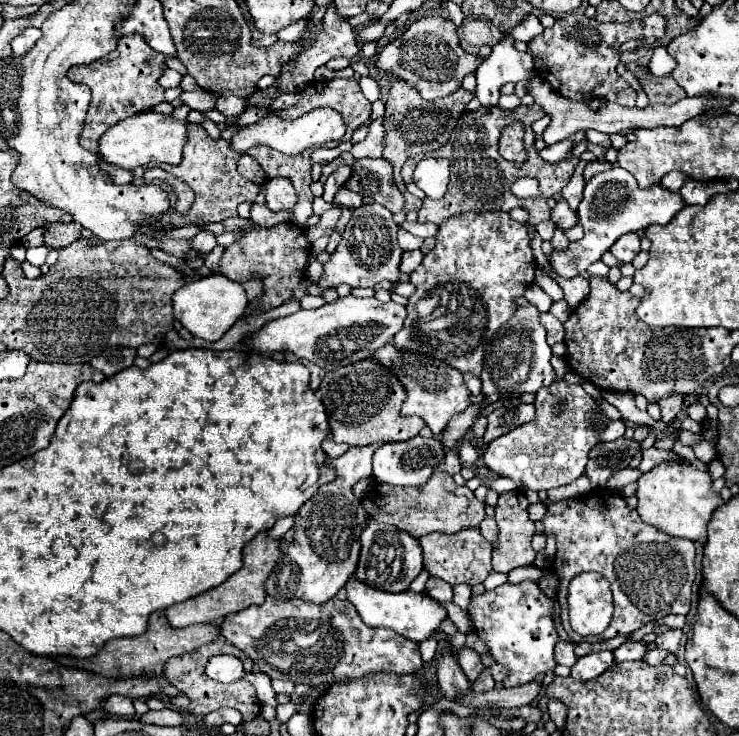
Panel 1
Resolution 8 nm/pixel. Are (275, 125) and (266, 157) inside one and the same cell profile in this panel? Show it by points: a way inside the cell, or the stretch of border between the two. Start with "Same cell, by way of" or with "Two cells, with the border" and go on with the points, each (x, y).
Two cells, with the border (247, 152), (251, 147), (267, 146), (287, 155), (298, 155), (309, 148), (315, 148)

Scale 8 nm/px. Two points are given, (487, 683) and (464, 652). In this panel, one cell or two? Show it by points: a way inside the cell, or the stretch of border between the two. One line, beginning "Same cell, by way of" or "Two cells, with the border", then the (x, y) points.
Two cells, with the border (472, 684), (475, 682), (475, 679), (477, 679), (477, 677), (483, 672), (484, 667)

